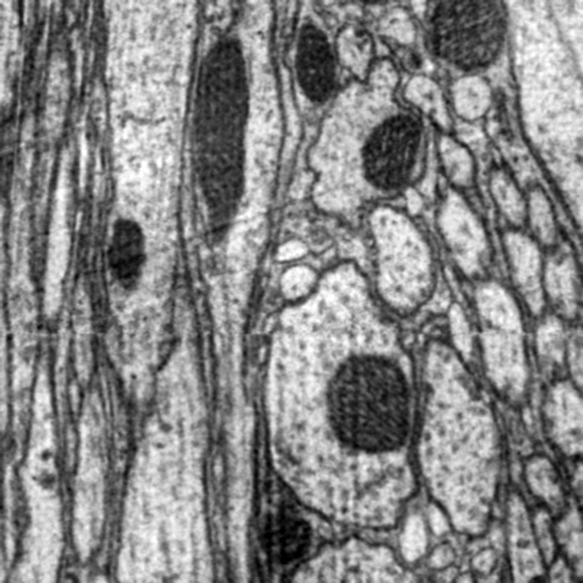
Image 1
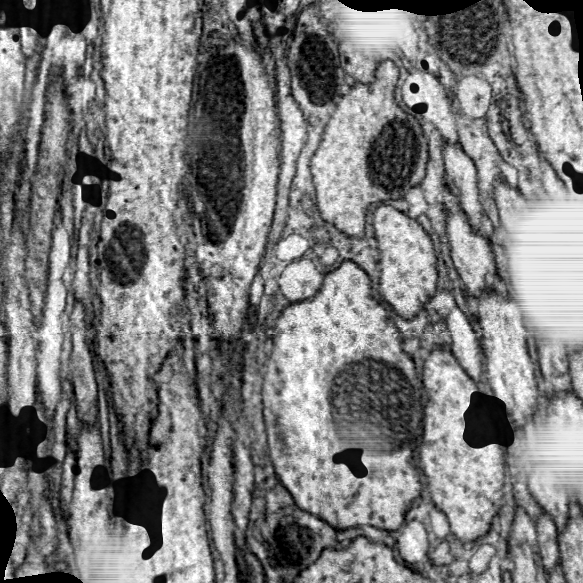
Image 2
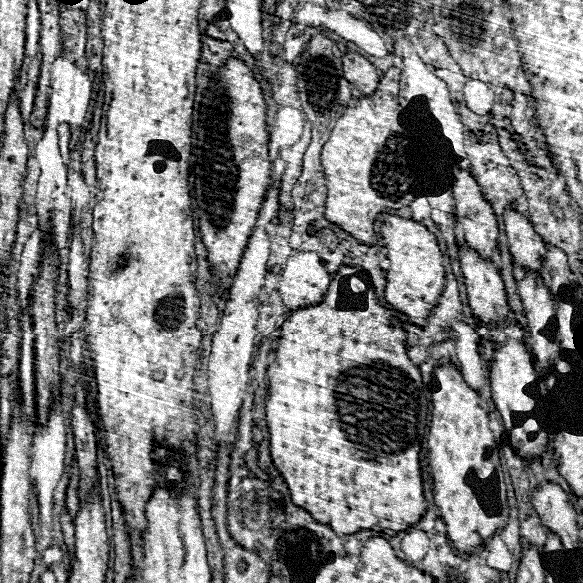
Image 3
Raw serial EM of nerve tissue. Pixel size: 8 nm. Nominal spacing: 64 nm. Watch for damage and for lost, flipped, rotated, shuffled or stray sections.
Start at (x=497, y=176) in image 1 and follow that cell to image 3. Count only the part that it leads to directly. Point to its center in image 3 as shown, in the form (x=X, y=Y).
(x=530, y=251)

